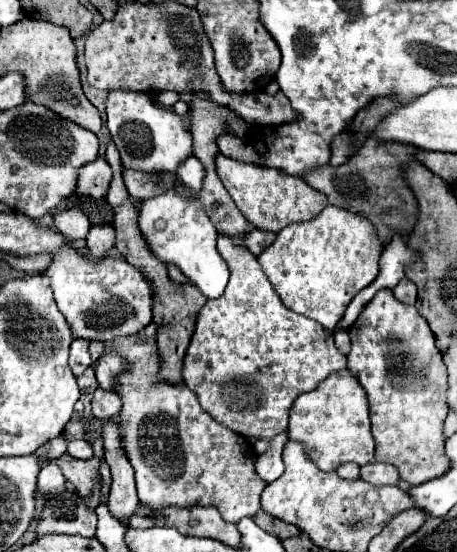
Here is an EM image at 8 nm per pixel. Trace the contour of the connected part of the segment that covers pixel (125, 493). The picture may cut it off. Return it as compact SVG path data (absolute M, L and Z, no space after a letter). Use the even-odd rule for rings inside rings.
M102 420L102 440L104 440L104 460L112 472L112 488L110 488L110 514L118 518L132 518L138 506L138 494L134 484L134 468L128 462L122 446L118 422Z

